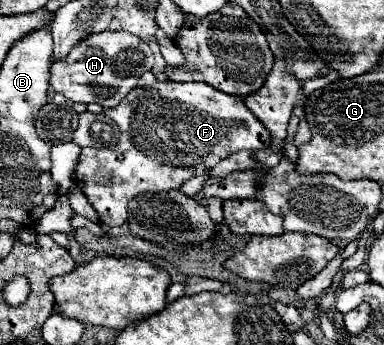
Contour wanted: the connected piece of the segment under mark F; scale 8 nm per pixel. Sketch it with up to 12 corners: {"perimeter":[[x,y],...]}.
{"perimeter":[[195,81],[135,87],[103,113],[75,183],[103,225],[269,145],[239,97]]}

